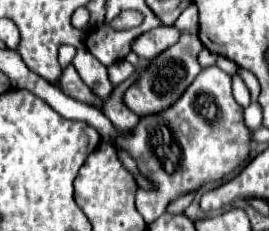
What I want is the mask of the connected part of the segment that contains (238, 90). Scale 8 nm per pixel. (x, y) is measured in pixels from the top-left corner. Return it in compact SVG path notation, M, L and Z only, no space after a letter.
M233 74L231 76L231 86L233 86L233 96L235 96L235 100L243 106L243 108L247 108L249 106L249 90L247 90L247 86L243 84L243 80L237 76L237 74Z

